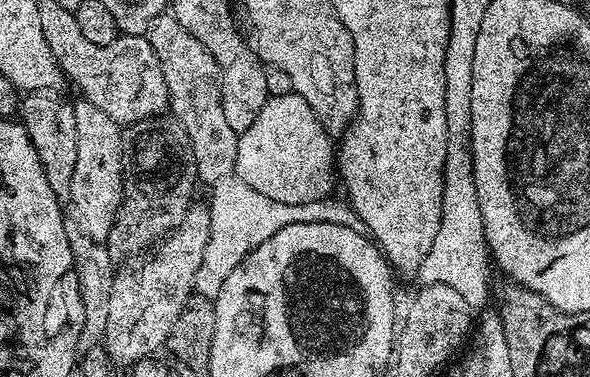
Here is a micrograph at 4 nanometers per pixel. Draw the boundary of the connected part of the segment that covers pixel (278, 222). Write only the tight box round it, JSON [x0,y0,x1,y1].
[194,176,361,299]

